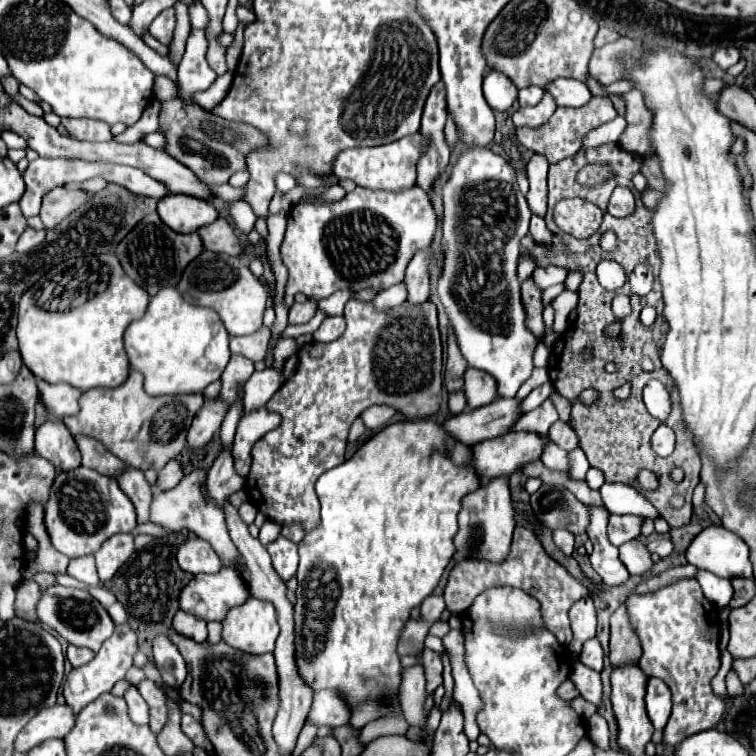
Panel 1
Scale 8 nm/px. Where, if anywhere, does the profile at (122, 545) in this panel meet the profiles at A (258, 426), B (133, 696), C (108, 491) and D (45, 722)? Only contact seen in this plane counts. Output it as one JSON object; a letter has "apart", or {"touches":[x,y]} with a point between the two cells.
{"A":"apart","B":"apart","C":{"touches":[109,537]},"D":"apart"}

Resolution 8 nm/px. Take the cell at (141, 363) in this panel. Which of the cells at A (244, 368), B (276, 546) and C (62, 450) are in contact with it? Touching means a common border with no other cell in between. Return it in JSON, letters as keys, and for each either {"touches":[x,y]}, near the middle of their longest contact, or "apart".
{"A":{"touches":[226,366]},"B":"apart","C":"apart"}

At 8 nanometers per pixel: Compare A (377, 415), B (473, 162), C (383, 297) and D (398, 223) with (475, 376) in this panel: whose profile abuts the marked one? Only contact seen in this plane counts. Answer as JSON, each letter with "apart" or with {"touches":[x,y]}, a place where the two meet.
{"A":"apart","B":{"touches":[490,375]},"C":"apart","D":"apart"}

